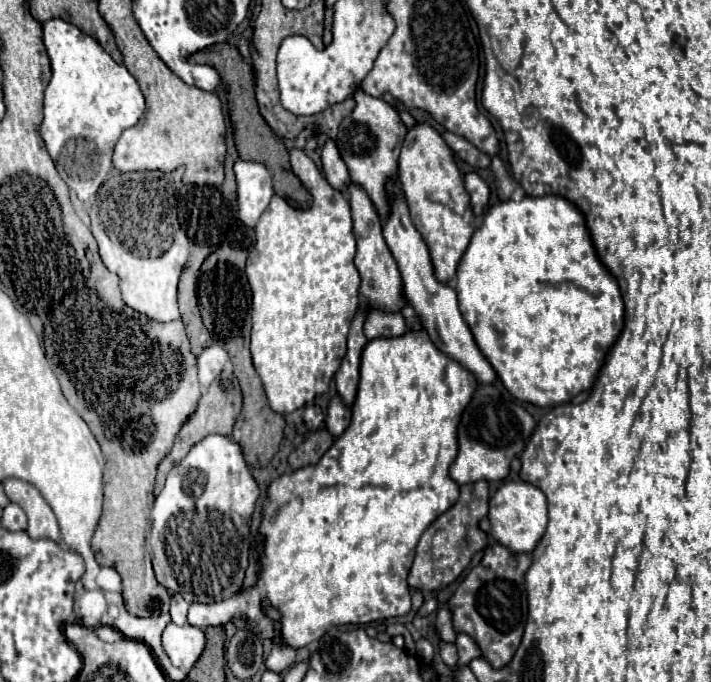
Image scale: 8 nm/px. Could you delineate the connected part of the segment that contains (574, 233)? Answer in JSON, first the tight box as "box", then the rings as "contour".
{"box":[457,195,625,407],"contour":[[[559,195],[523,197],[521,201],[503,201],[499,205],[493,205],[485,215],[483,225],[471,237],[469,247],[465,249],[465,253],[457,265],[457,297],[459,297],[459,309],[477,341],[477,347],[487,357],[487,361],[493,365],[493,369],[495,369],[497,377],[501,379],[501,383],[505,385],[505,389],[515,399],[533,403],[537,407],[553,407],[553,405],[571,401],[585,389],[591,389],[593,383],[597,381],[599,369],[603,367],[609,349],[613,347],[613,343],[617,341],[617,337],[621,335],[621,331],[625,327],[625,307],[623,307],[623,299],[619,293],[619,285],[617,285],[615,277],[597,259],[597,253],[591,245],[591,237],[587,233],[583,215],[571,201],[567,201]]]}

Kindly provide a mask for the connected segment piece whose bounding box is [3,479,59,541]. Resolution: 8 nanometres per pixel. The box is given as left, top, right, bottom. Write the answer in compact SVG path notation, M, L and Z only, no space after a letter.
M7 479L3 481L3 489L7 497L27 513L29 537L59 541L59 525L55 513L33 485L21 479Z

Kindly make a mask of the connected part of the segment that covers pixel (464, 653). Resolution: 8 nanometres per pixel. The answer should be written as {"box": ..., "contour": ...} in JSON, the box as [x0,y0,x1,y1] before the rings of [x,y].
{"box":[455,633,481,665],"contour":[[[459,633],[457,639],[455,639],[455,645],[457,645],[457,653],[459,653],[459,663],[461,665],[467,665],[471,659],[477,659],[481,657],[481,647],[477,645],[477,641],[465,633]]]}

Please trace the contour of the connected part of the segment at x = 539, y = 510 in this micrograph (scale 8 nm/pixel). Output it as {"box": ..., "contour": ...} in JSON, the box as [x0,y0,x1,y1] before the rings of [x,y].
{"box":[489,481,547,553],"contour":[[[505,481],[489,501],[489,521],[493,539],[517,553],[531,553],[547,527],[545,493],[525,481]]]}

